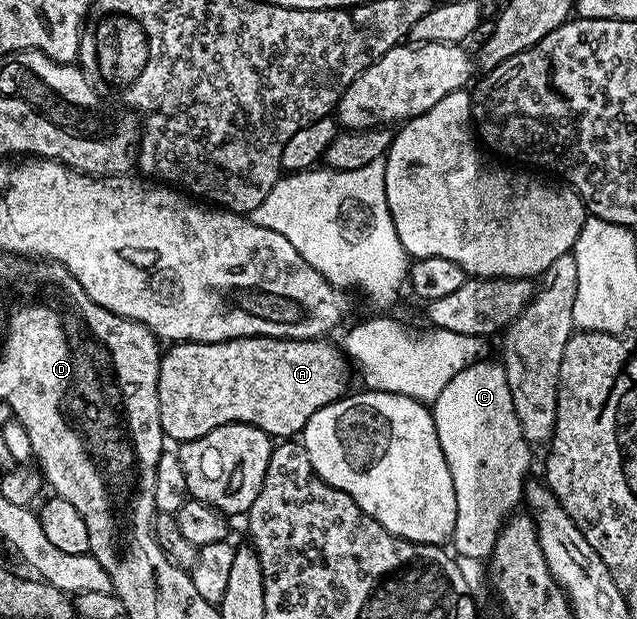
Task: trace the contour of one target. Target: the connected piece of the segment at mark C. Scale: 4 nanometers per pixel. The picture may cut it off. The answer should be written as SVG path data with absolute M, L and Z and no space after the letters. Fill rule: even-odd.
M493 360L466 367L446 384L441 394L432 401L431 409L438 442L453 477L457 499L457 517L451 535L452 551L462 559L486 561L490 559L499 530L506 518L518 503L522 503L527 482L525 476L531 462L531 448L524 438L520 422L517 421L506 368Z

